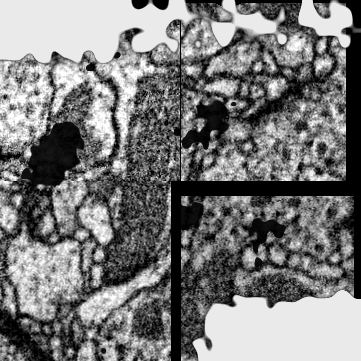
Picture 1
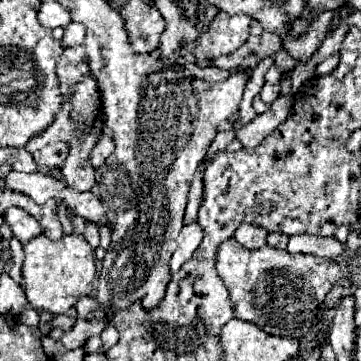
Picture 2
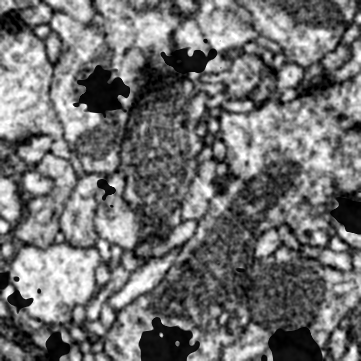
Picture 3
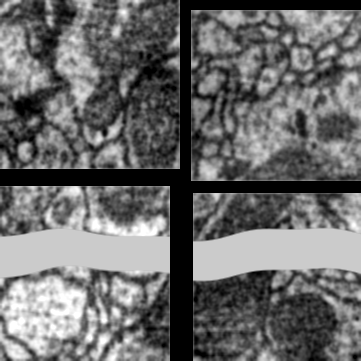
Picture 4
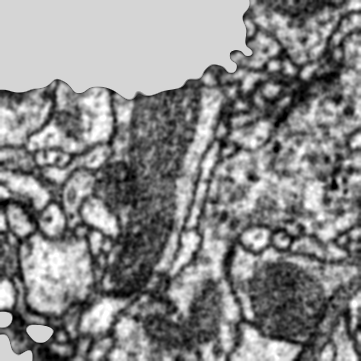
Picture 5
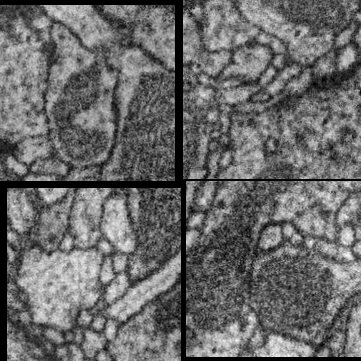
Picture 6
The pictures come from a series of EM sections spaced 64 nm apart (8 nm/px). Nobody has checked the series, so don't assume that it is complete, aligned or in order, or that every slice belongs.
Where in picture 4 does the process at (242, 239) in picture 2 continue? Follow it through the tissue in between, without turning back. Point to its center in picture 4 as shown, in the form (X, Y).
(283, 276)

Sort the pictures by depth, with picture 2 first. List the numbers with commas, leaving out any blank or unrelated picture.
2, 5, 1, 6, 3, 4

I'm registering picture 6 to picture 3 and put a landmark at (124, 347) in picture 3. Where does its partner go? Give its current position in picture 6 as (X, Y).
(130, 354)

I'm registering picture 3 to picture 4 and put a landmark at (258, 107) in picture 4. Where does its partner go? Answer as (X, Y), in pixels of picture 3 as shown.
(249, 119)

